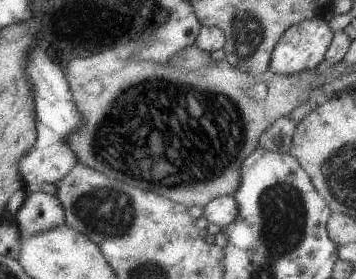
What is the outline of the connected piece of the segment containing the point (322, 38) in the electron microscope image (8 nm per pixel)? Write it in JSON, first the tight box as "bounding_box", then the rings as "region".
{"bounding_box":[269,17,333,76],"region":[[[321,17],[293,24],[276,41],[270,55],[269,71],[278,76],[292,76],[316,68],[333,37]]]}

